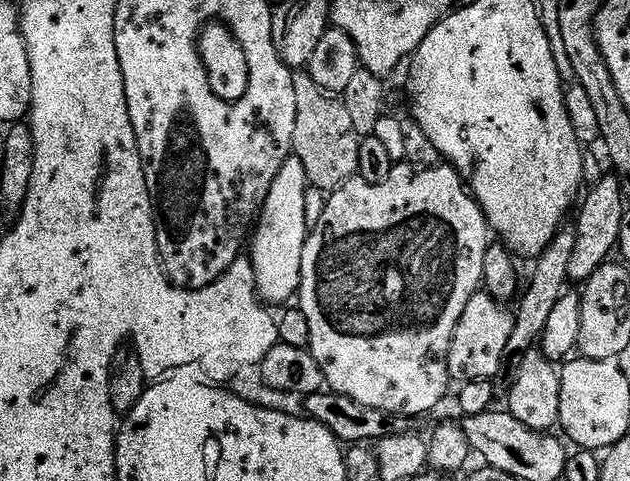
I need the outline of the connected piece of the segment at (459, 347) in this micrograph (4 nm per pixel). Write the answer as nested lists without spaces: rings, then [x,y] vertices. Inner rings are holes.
[[[484,291],[473,294],[457,324],[448,351],[448,371],[457,383],[494,380],[507,355],[511,332],[514,331],[514,314],[505,310],[500,302]]]

